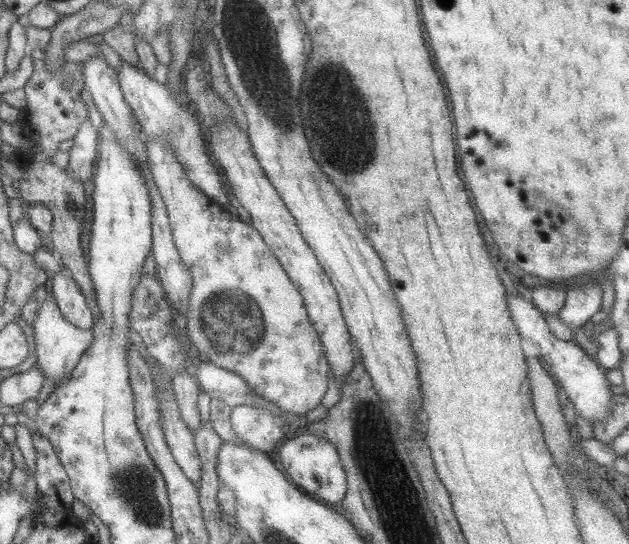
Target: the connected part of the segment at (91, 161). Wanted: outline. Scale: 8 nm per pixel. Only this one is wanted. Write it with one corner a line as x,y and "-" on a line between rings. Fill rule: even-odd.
88,120
80,128
74,138
74,146
69,151
68,175
80,182
93,181
96,174
96,163
99,159
101,133
96,131
94,124

